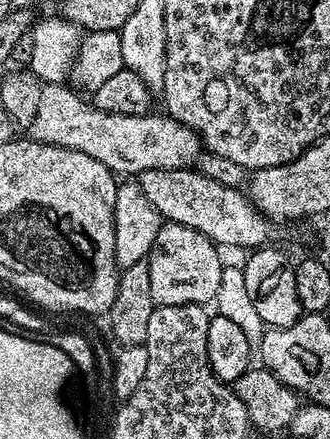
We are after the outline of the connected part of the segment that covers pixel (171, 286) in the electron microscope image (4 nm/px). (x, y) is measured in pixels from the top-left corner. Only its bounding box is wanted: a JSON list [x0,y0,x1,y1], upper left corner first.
[148,223,224,305]

